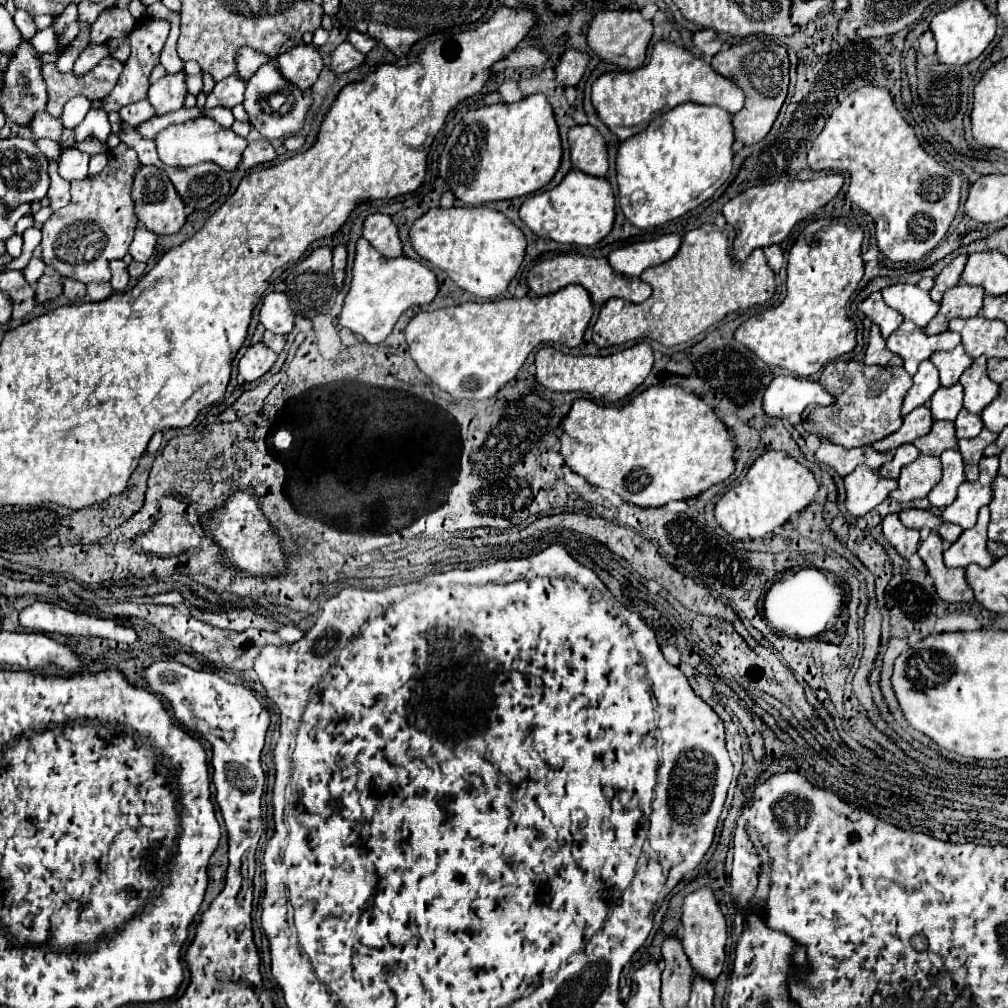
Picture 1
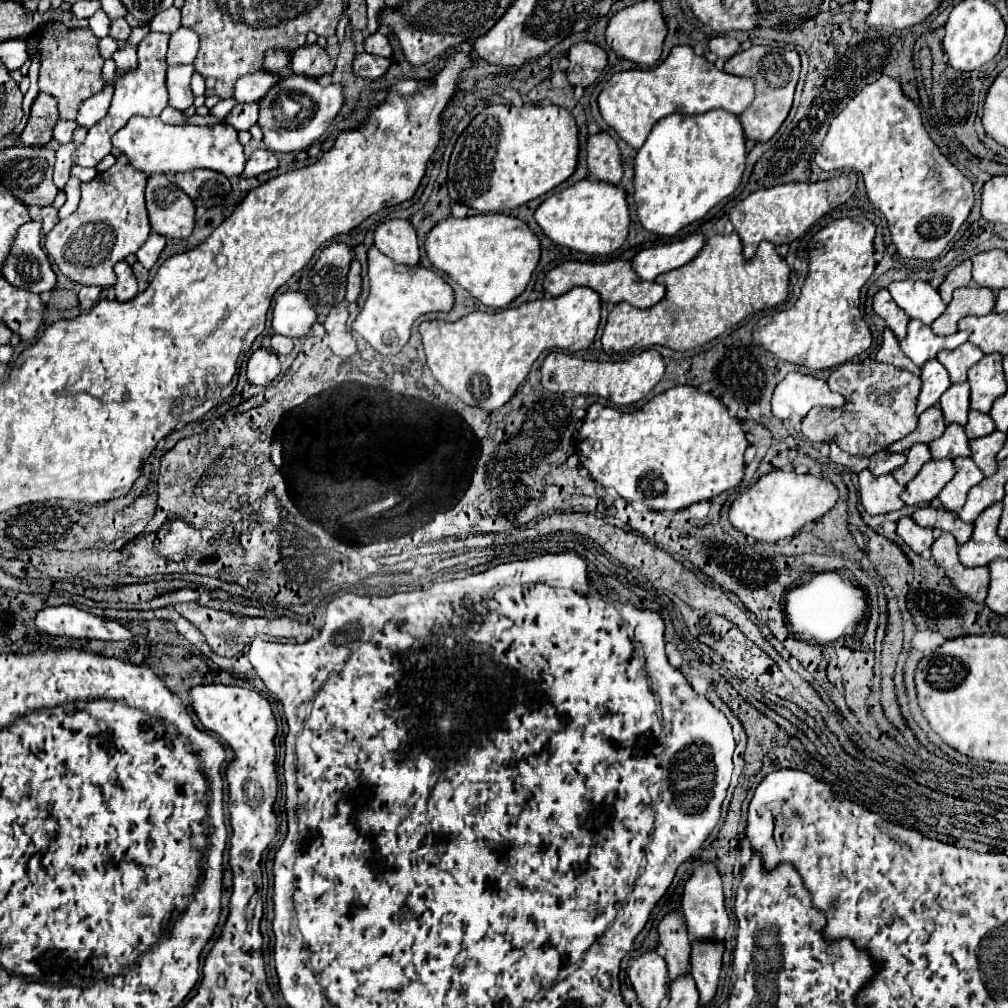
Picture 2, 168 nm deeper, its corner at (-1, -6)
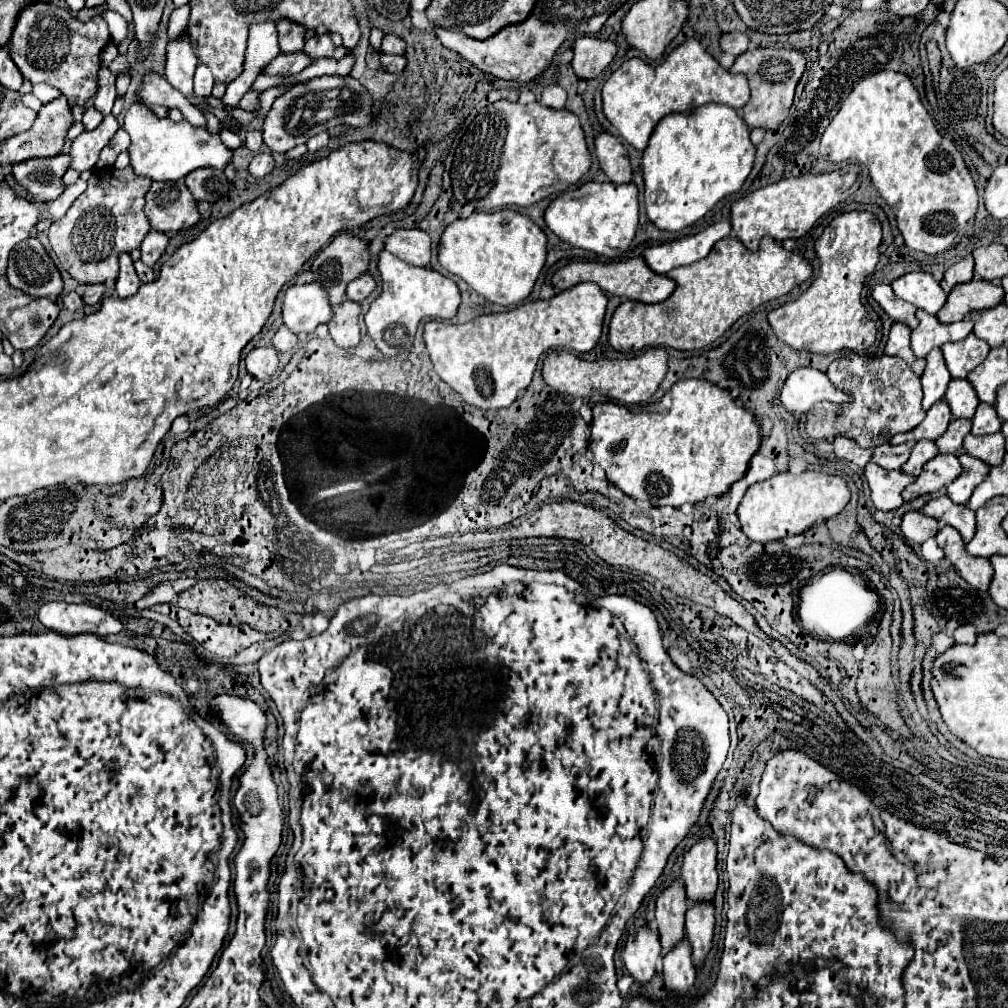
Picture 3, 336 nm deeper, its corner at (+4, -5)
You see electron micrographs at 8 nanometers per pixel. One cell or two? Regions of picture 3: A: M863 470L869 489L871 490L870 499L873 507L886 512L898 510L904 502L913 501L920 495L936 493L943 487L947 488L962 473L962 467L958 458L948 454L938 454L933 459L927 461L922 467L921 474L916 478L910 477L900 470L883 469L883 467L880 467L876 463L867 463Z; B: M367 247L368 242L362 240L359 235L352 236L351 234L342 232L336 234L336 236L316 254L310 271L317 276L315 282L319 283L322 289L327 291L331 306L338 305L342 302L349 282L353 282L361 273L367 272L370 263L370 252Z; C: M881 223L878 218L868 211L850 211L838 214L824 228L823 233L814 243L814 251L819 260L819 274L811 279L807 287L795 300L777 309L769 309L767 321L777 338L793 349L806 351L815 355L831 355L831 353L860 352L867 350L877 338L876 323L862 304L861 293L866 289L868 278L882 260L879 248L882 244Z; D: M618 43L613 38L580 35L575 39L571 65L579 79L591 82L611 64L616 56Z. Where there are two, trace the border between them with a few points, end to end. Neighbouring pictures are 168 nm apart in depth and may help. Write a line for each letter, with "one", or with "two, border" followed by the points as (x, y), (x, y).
A: two, border (915, 478), (900, 493), (904, 501)
B: one
C: one
D: one

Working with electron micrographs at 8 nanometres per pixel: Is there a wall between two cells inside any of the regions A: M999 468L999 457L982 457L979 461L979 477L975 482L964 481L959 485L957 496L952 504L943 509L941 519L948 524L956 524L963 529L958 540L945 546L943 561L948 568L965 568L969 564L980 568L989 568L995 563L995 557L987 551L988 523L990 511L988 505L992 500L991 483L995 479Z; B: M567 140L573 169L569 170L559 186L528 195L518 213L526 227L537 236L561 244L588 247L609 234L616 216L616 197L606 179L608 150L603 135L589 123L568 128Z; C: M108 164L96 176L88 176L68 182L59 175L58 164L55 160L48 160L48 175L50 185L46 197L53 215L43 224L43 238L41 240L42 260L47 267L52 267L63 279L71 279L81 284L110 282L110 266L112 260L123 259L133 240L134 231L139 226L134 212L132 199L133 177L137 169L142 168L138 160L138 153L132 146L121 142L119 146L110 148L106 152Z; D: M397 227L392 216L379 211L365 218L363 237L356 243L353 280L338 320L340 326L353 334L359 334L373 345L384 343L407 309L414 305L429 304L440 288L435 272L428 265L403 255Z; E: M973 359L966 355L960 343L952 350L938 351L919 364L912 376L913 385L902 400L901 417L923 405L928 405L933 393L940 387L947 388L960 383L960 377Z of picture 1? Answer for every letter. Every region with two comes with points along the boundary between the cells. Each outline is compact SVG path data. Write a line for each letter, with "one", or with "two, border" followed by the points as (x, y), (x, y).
A: two, border (987, 506), (983, 505), (978, 510), (976, 521), (970, 528), (963, 529)
B: two, border (573, 168), (575, 167), (591, 175), (605, 177)
C: two, border (70, 183), (70, 200), (66, 205), (53, 213)
D: two, border (362, 237), (384, 256), (395, 257), (402, 255)
E: two, border (927, 359), (938, 372), (938, 380), (941, 386)

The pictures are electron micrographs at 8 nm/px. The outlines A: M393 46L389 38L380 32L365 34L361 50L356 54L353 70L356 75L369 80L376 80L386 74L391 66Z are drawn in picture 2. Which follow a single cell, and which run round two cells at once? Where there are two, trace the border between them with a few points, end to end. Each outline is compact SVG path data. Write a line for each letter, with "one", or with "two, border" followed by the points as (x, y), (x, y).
A: two, border (361, 50), (376, 55), (390, 58)

